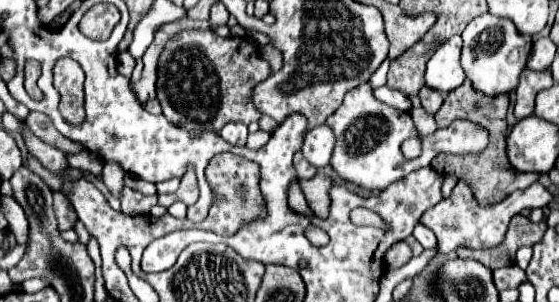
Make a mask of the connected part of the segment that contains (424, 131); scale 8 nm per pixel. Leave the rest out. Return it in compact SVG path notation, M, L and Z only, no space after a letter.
M423 107L411 109L411 117L415 119L415 125L419 127L419 135L429 135L429 133L435 133L437 131L435 117L431 113L427 113Z

